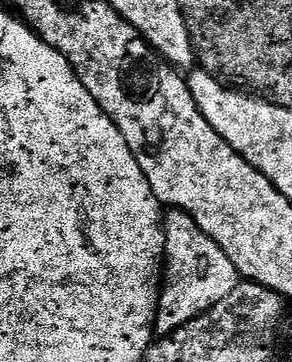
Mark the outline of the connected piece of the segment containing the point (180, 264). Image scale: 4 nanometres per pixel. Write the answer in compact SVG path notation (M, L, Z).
M170 208L163 217L163 228L165 231L165 256L163 258L163 277L165 282L160 282L159 296L156 298L157 316L155 318L155 329L158 334L164 335L174 333L180 325L186 325L192 317L198 317L206 313L212 305L223 295L227 295L235 288L239 280L237 268L223 255L223 251L207 234L193 222L193 217L187 215L181 209Z

